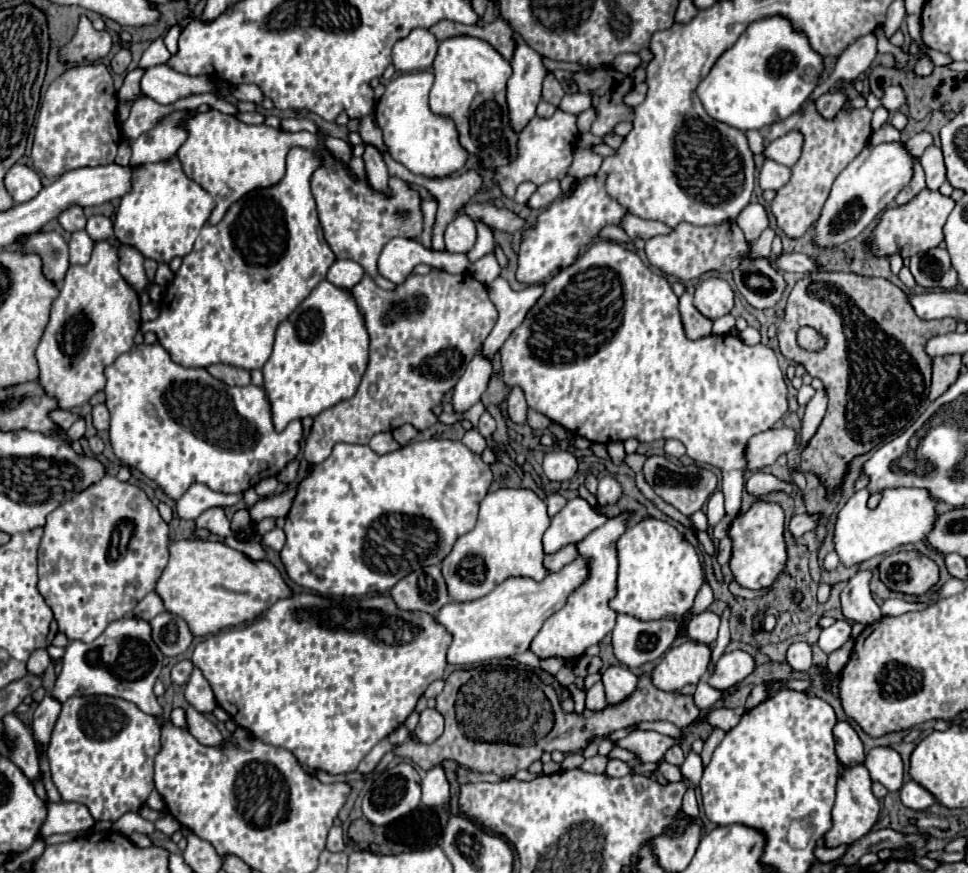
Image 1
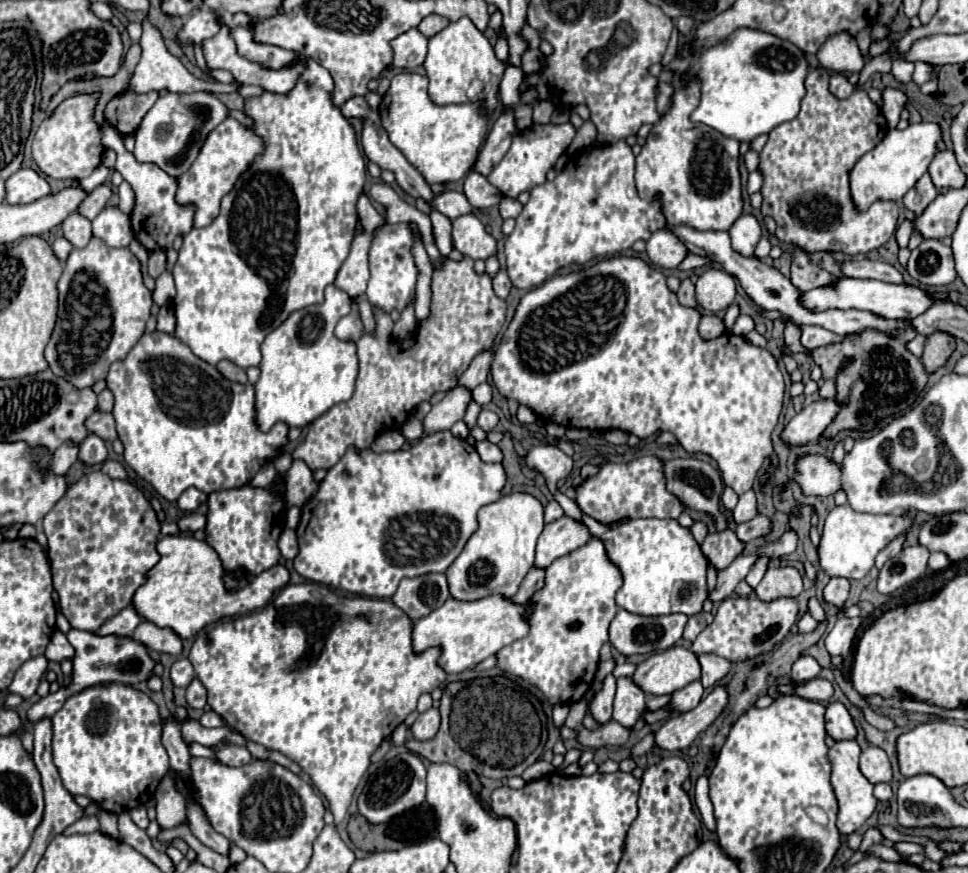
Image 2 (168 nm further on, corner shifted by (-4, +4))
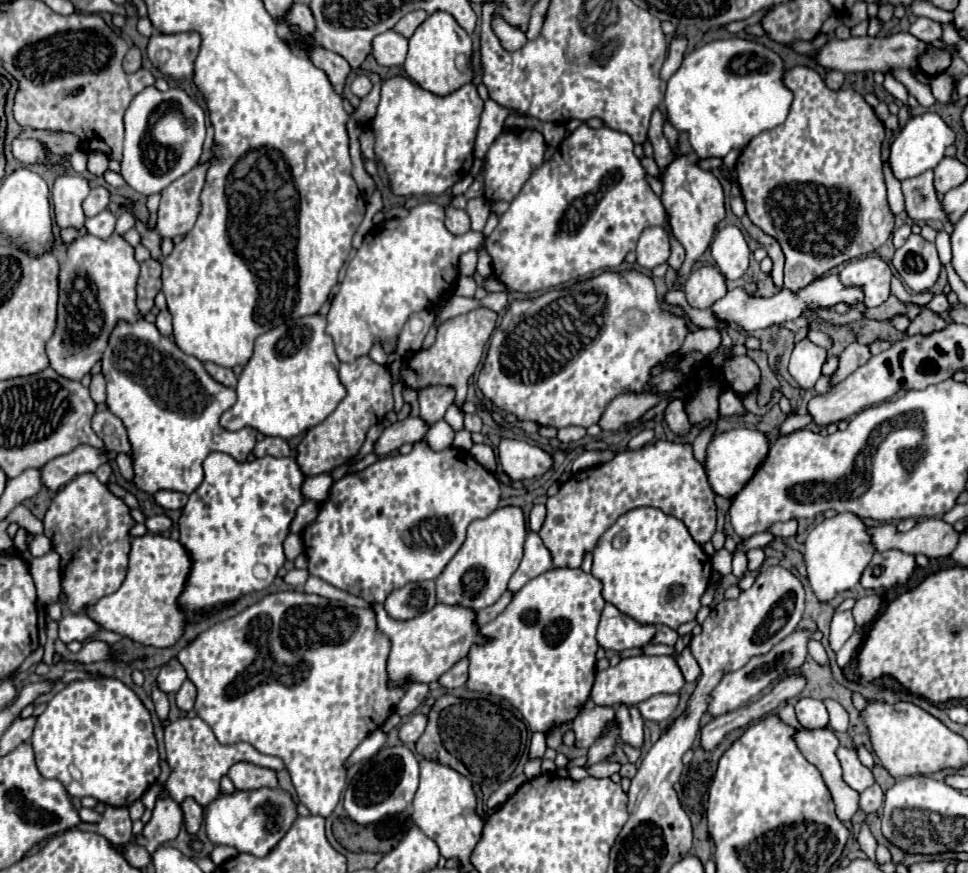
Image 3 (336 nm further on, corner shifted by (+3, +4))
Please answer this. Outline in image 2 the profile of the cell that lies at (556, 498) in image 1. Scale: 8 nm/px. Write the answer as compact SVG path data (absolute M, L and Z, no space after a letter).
M549 501L549 505L545 507L545 523L553 523L559 517L563 517L561 505L557 501Z

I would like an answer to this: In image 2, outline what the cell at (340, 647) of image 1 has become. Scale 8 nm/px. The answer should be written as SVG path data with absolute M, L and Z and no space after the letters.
M317 583L287 585L263 609L253 611L243 617L237 617L237 619L231 619L231 621L223 621L217 627L213 627L209 633L199 635L191 647L189 661L195 667L197 679L207 689L207 703L211 705L211 709L227 725L237 729L249 741L261 743L267 749L279 751L279 753L287 755L291 761L295 761L303 769L303 773L307 773L311 777L313 787L319 789L319 793L323 795L323 799L327 803L327 809L333 813L335 825L339 825L347 813L351 799L353 799L355 787L359 785L363 773L369 767L369 759L371 759L373 751L381 745L383 739L387 739L393 733L393 729L397 725L403 723L403 719L411 711L415 711L417 699L421 693L431 693L433 689L441 687L447 679L447 673L443 673L443 669L439 669L439 665L435 665L435 657L439 657L439 653L435 653L435 649L431 649L431 653L421 653L419 657L415 657L415 653L411 653L411 625L413 625L413 621L399 607L395 607L389 599L345 597L345 595L337 595L335 591L327 589L325 585L317 585Z

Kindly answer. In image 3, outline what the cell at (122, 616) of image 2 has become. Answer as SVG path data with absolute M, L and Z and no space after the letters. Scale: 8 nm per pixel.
M66 615L58 623L58 635L60 641L70 643L70 641L80 641L84 643L92 635L96 635L100 629L96 629L96 621L88 621L88 617L82 615Z

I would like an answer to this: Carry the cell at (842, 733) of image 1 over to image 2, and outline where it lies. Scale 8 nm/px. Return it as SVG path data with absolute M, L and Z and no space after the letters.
M833 701L825 707L825 731L827 731L827 735L831 735L837 741L855 739L855 735L857 735L855 721L843 703Z

